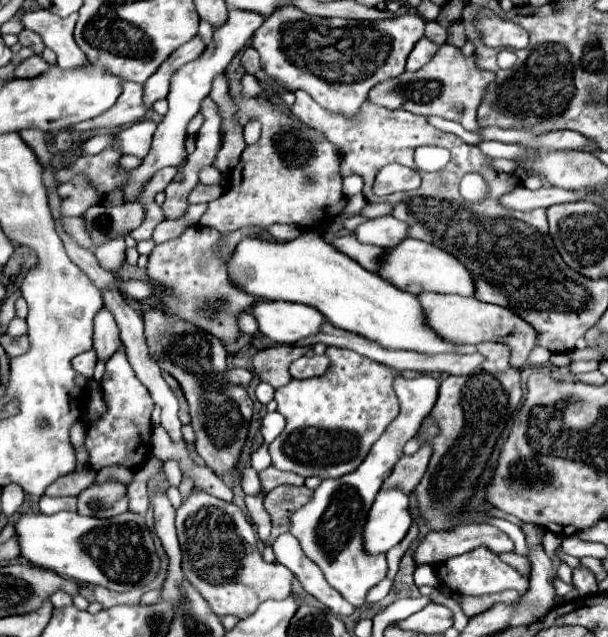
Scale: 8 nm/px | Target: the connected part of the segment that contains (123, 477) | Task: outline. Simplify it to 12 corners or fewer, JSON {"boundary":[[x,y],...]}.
{"boundary":[[106,467],[94,485],[118,481],[130,485],[134,473],[126,467]]}

